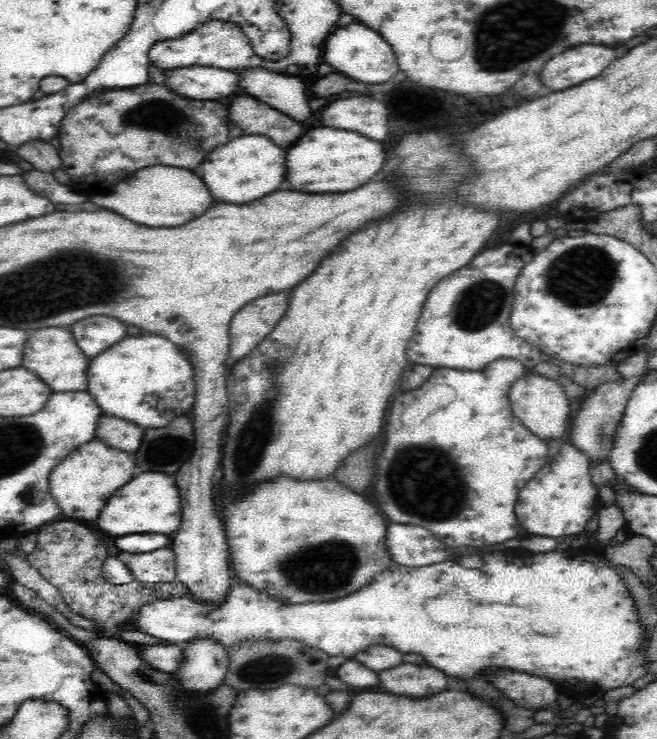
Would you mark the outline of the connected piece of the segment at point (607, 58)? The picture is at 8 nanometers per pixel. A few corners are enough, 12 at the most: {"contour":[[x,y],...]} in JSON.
{"contour":[[576,46],[540,72],[548,92],[596,78],[614,60],[606,46]]}

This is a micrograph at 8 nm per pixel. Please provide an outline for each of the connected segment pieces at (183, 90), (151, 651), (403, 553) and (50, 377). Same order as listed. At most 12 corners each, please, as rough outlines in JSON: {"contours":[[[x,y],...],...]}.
{"contours":[[[212,66],[168,72],[164,86],[194,100],[238,92],[238,74]],[[183,645],[135,646],[142,661],[173,674]],[[387,526],[392,560],[416,568],[446,560],[422,526]],[[68,328],[28,336],[22,367],[53,393],[87,391],[88,362]]]}

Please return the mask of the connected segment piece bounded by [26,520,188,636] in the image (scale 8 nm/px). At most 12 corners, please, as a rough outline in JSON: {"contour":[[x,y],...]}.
{"contour":[[86,526],[40,527],[26,559],[68,613],[109,636],[145,604],[188,595],[178,580],[114,586],[111,553]]}

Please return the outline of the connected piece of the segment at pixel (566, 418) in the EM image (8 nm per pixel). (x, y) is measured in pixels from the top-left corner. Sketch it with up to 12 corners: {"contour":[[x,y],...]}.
{"contour":[[528,370],[510,388],[514,416],[541,440],[569,434],[570,400]]}

